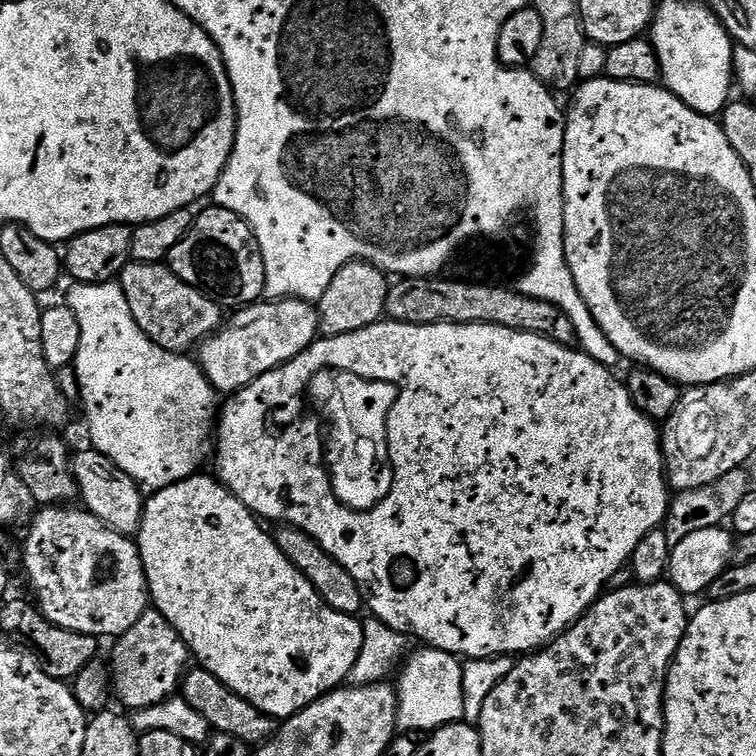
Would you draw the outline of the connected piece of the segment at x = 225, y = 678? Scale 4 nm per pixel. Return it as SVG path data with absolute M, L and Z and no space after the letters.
M204 475L191 476L189 480L183 480L174 486L166 486L161 492L151 493L147 497L144 517L138 533L138 543L140 557L144 563L144 573L148 579L148 594L151 603L155 611L163 614L166 622L170 622L170 626L178 630L178 634L186 642L189 653L199 667L214 674L214 678L218 678L227 688L234 690L254 706L258 706L258 710L262 710L268 716L273 718L293 716L295 712L301 712L303 708L313 704L319 696L324 696L333 688L341 687L348 680L350 670L354 670L354 662L358 662L358 654L362 650L363 623L357 617L347 616L326 606L318 590L314 590L314 586L300 573L298 566L294 566L294 562L290 562L290 558L286 558L286 554L278 550L275 535L271 531L267 532L263 528L265 525L229 488L225 488L219 479Z

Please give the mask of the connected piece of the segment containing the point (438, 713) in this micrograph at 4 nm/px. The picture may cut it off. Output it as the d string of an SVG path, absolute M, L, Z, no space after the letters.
M427 646L413 651L407 657L399 673L400 684L396 690L396 726L403 732L424 732L431 734L447 724L459 724L464 720L464 699L462 698L461 661L450 652Z

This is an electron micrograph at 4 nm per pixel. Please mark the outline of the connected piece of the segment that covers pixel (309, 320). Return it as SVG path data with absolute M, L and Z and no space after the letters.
M268 300L233 311L232 316L199 345L198 363L220 394L241 392L250 382L293 360L306 350L320 332L319 311L306 300Z

